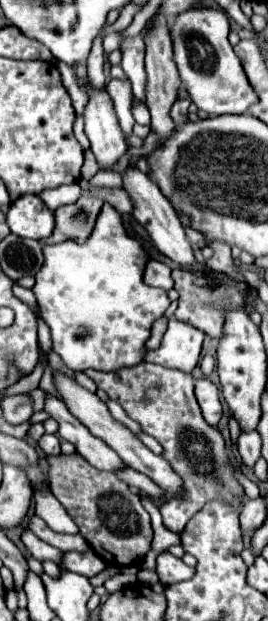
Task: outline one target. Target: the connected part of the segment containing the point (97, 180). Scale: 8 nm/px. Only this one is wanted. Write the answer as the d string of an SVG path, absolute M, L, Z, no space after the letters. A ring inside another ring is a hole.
M100 170L92 180L88 180L88 182L80 180L80 186L82 186L82 190L86 190L86 188L90 188L90 186L122 188L122 186L120 186L120 176L118 176L118 172L114 172L114 170Z

